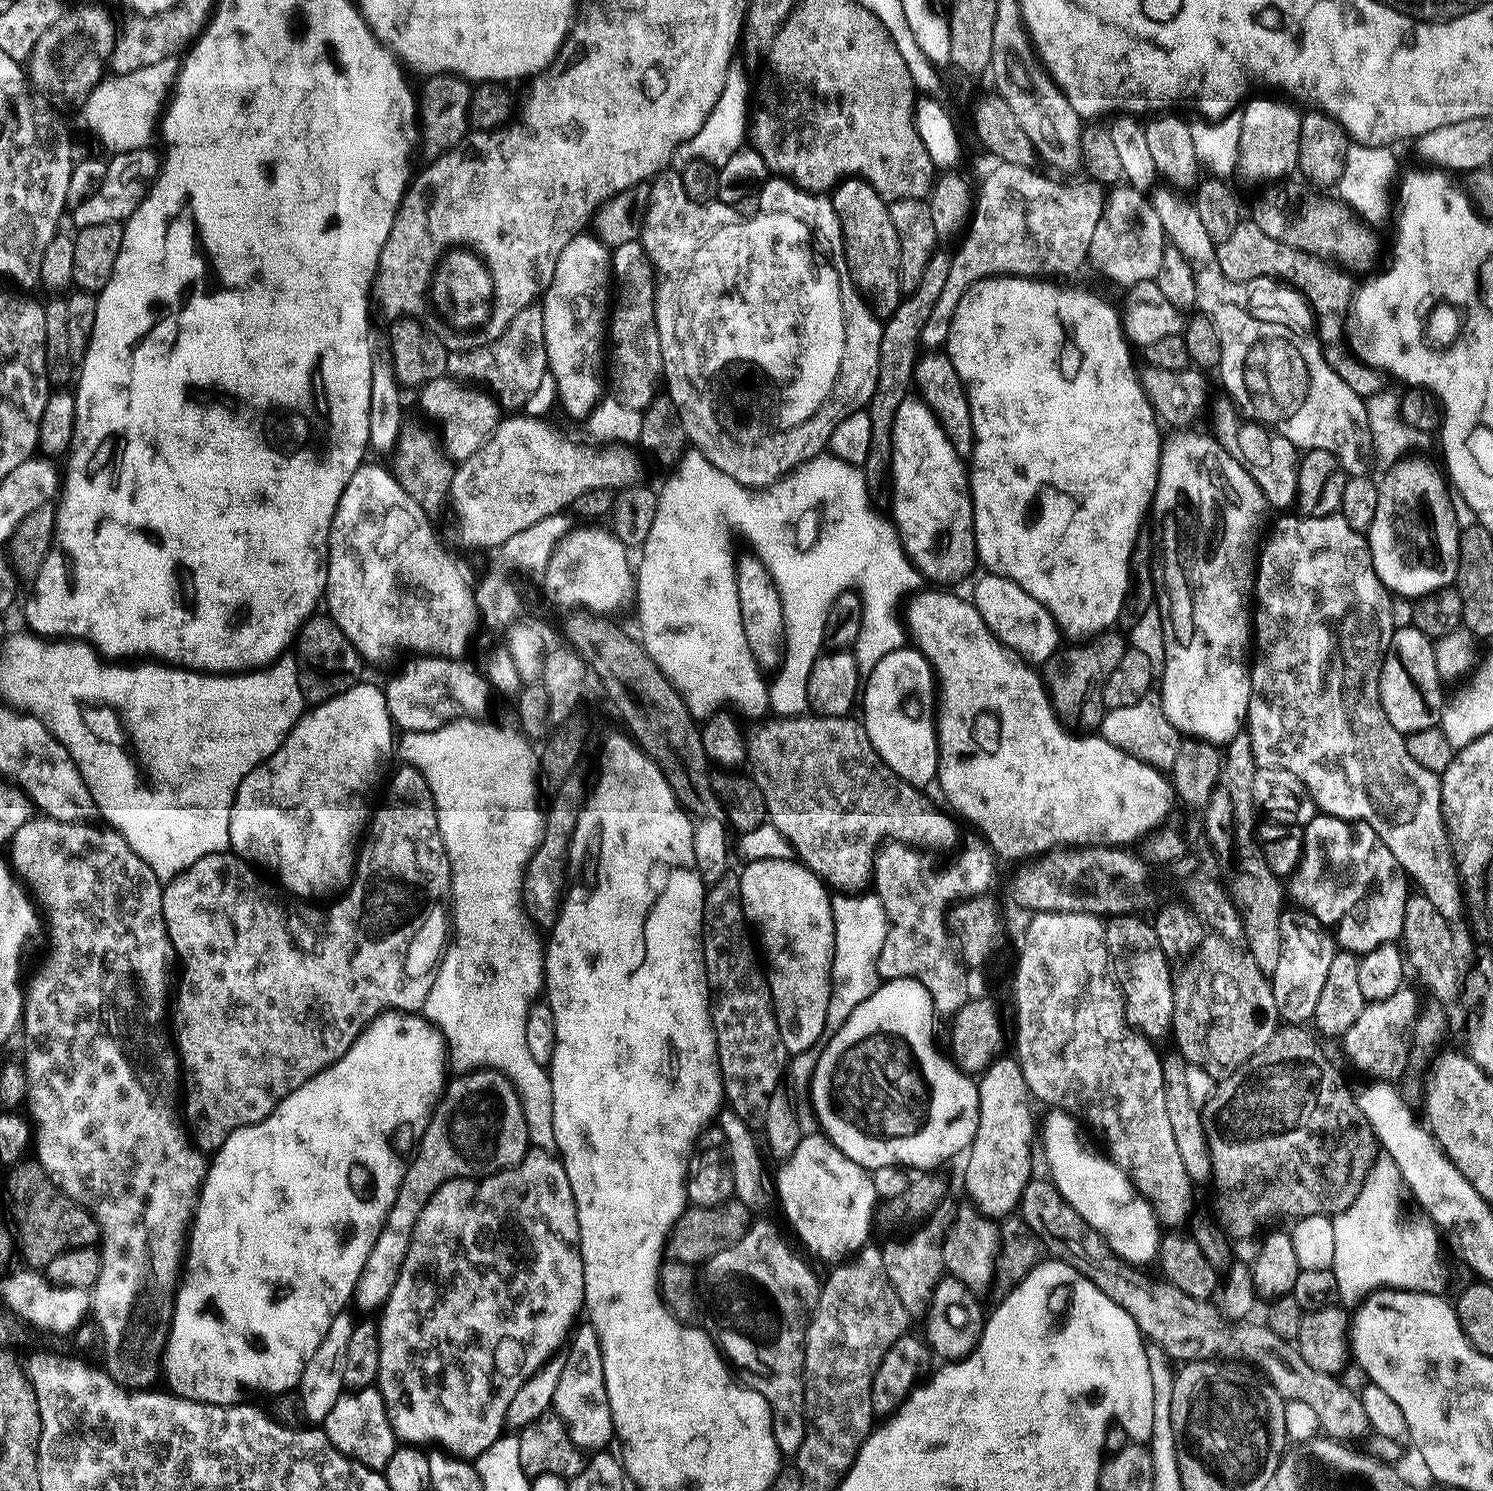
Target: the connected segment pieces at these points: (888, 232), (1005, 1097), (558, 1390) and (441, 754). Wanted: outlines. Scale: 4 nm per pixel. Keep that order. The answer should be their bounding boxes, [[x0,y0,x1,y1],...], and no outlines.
[[830,178,902,318],[964,1058,1034,1218],[551,1322,614,1450],[398,719,556,1153]]

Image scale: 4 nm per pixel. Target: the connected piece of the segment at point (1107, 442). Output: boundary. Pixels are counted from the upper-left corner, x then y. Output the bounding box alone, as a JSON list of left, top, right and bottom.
[946,276,1162,642]

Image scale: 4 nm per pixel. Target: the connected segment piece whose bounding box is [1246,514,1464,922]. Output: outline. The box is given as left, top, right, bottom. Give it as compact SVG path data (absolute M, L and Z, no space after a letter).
M1333 514L1331 516L1306 516L1301 515L1300 520L1280 520L1276 524L1276 529L1267 536L1263 541L1262 547L1258 552L1258 559L1256 561L1256 583L1254 585L1254 659L1250 664L1250 675L1252 677L1252 693L1250 694L1250 706L1248 707L1248 714L1246 717L1246 731L1248 737L1252 740L1252 753L1256 759L1257 768L1269 768L1270 770L1286 771L1289 772L1294 778L1301 780L1306 786L1306 790L1314 798L1317 809L1323 815L1336 816L1340 820L1346 820L1349 822L1359 822L1366 828L1372 829L1373 832L1379 836L1381 843L1386 846L1386 850L1390 850L1390 854L1394 854L1397 865L1411 879L1414 881L1415 887L1419 891L1423 892L1426 898L1430 898L1430 902L1434 902L1434 910L1438 910L1438 914L1442 918L1449 922L1455 922L1460 916L1460 911L1464 908L1464 896L1460 893L1462 889L1462 881L1460 873L1457 871L1457 864L1453 859L1452 846L1448 838L1448 829L1444 826L1444 815L1440 809L1440 776L1437 773L1426 770L1423 766L1418 766L1418 762L1414 762L1414 758L1410 758L1409 752L1406 751L1406 742L1404 741L1405 733L1397 730L1395 726L1390 722L1390 718L1386 718L1386 710L1382 706L1380 701L1380 666L1382 663L1382 640L1380 644L1380 624L1376 621L1376 612L1372 609L1372 604L1368 601L1368 596L1364 593L1364 587L1368 583L1373 583L1374 573L1370 563L1370 553L1366 545L1366 540L1361 533L1353 530L1344 520L1344 517L1339 514Z

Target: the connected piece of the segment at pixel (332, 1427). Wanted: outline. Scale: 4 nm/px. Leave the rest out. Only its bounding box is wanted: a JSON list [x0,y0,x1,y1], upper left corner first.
[322,1387,398,1470]

